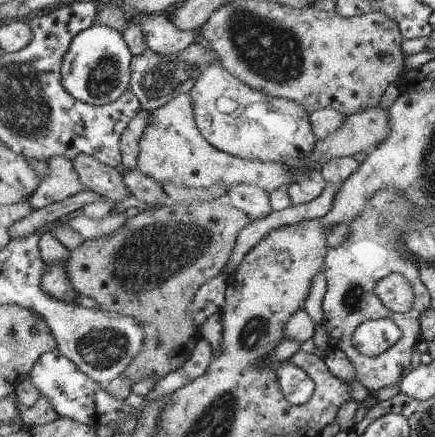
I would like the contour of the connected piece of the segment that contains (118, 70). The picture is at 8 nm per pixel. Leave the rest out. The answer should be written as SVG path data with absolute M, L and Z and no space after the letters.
M94 24L70 42L61 65L62 85L74 99L93 106L115 102L130 87L132 61L134 56L131 48L121 32Z

